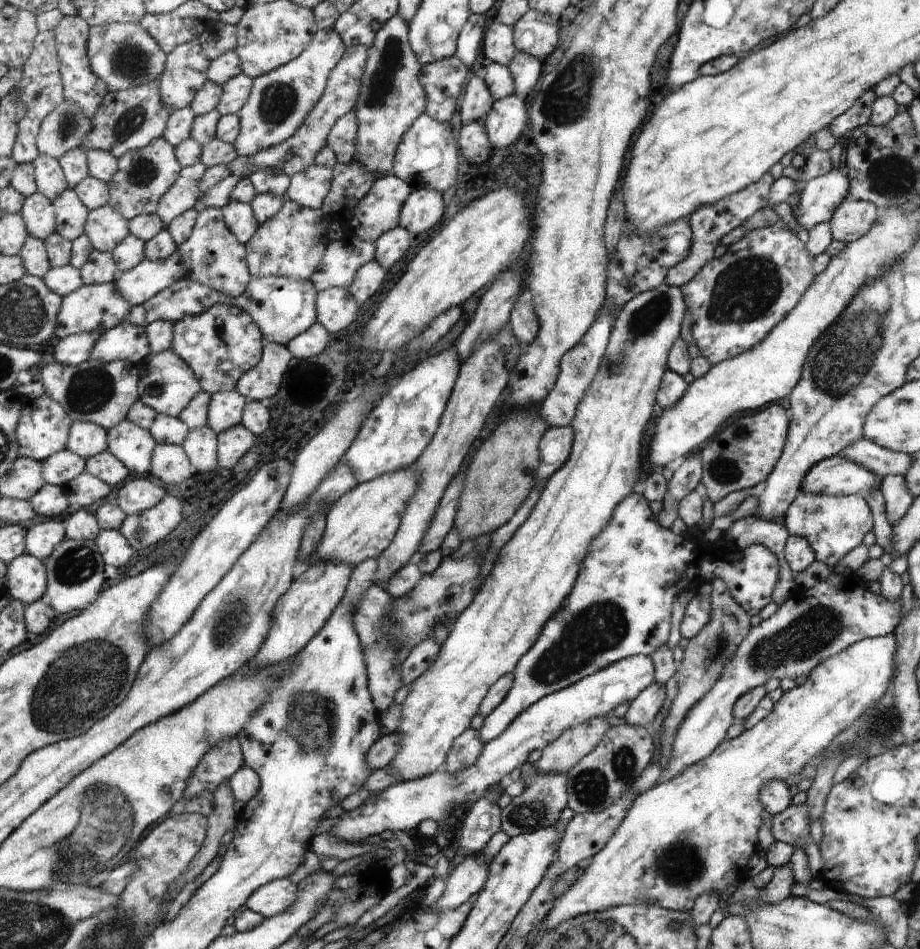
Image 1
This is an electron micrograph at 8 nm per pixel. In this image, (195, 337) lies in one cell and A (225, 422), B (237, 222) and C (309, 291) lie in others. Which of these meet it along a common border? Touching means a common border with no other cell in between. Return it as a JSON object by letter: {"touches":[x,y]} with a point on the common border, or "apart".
{"A":{"touches":[223,391]},"B":"apart","C":{"touches":[250,317]}}

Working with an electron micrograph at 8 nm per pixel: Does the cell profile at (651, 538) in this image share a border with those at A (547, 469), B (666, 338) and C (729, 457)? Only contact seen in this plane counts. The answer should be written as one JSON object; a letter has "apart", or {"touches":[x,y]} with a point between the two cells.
{"A":"apart","B":{"touches":[528,650]},"C":"apart"}

